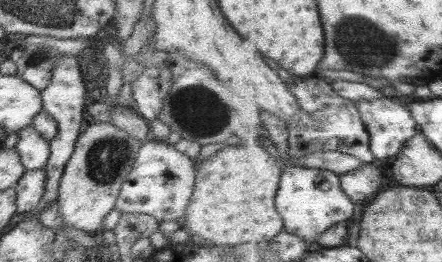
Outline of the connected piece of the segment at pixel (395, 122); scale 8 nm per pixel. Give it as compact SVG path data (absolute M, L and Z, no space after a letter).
M394 98L359 101L358 107L370 132L371 151L377 161L403 153L406 143L420 133L413 113Z

